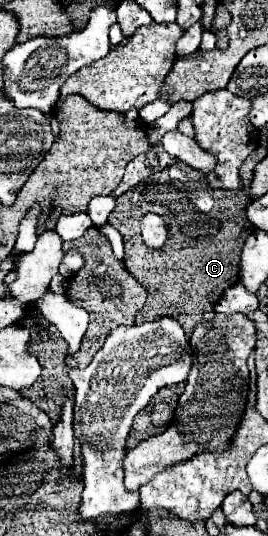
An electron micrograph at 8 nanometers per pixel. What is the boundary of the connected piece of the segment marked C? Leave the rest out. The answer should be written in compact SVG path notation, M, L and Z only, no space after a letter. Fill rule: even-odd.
M180 160L116 198L116 210L108 222L124 238L126 270L148 292L146 306L136 316L136 324L170 316L192 336L196 324L214 318L214 306L222 292L238 282L242 244L252 232L252 224L244 214L248 202L248 192L210 188L202 172L188 168ZM148 212L158 212L168 226L167 241L158 254L146 248L140 236L140 220Z

